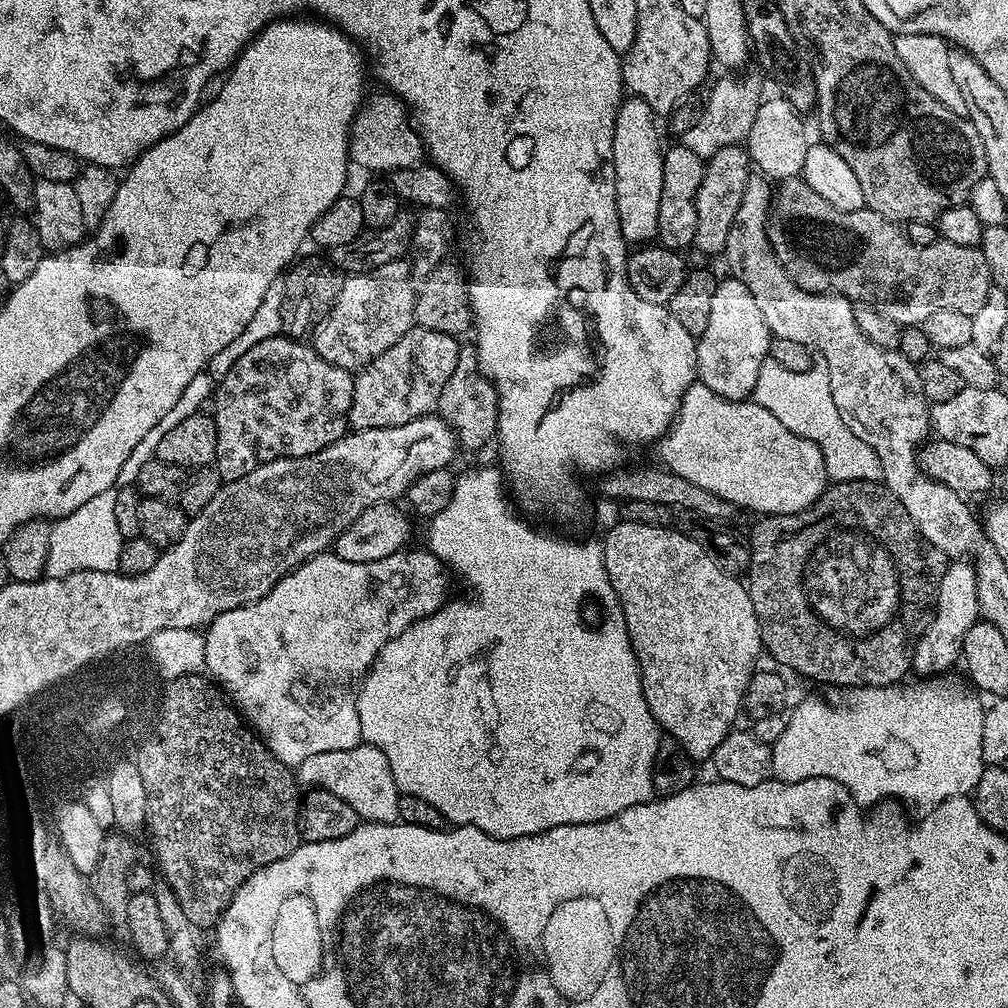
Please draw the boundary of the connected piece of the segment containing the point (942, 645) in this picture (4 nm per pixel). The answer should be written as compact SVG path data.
M966 560L949 563L946 574L939 586L936 607L932 613L932 621L920 636L912 659L912 672L920 678L940 678L943 672L959 665L964 650L964 639L970 634L970 626L981 619L978 606L977 576L975 567Z

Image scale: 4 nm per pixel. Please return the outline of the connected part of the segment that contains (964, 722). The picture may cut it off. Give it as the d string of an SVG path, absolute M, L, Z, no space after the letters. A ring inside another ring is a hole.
M916 682L920 684L916 684L913 688L904 688L900 686L893 686L891 688L857 688L855 689L854 696L857 696L856 704L852 704L848 708L848 712L843 712L840 708L831 708L828 704L823 704L820 700L804 700L800 705L797 706L796 709L793 707L791 709L790 715L788 716L788 721L786 722L786 730L782 730L782 734L778 737L778 742L774 742L770 745L772 749L772 770L771 775L775 777L777 780L781 780L782 782L786 782L789 784L790 782L802 782L806 778L830 778L834 782L838 782L843 788L847 788L850 795L855 798L857 804L861 806L867 806L867 804L880 804L883 800L892 799L892 802L900 802L896 800L905 800L908 804L917 804L918 807L924 808L923 810L931 809L933 806L941 804L942 802L946 802L950 798L954 798L955 796L967 796L971 797L973 793L975 793L976 787L978 786L978 782L982 778L982 774L985 770L985 762L982 758L982 722L984 721L984 710L985 705L983 703L980 704L981 697L979 695L973 694L967 687L964 688L955 688L952 684L940 684L944 682Z

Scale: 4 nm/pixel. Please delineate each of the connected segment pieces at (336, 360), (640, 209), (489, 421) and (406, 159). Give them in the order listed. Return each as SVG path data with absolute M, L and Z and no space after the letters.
M407 259L395 260L394 262L386 262L386 266L378 266L369 272L357 272L349 275L347 279L340 285L340 293L334 302L334 306L328 311L328 317L321 324L316 325L314 335L311 337L310 343L316 349L316 353L322 358L326 358L328 362L334 366L342 366L349 370L359 370L367 368L368 365L374 363L382 354L386 354L386 350L390 350L390 346L394 346L394 342L398 342L398 338L402 338L416 324L414 304L416 302L417 281L412 274L412 265Z
M629 95L621 100L618 118L614 122L614 178L620 232L632 246L644 246L656 240L658 202L662 202L662 162L664 154L660 132L656 129L657 113L645 100Z
M464 346L460 349L458 366L454 366L454 374L442 386L438 415L456 432L456 439L468 448L480 448L483 444L493 443L498 426L498 394L492 380L482 369L476 357L475 347Z
M391 94L384 96L369 95L361 104L359 112L352 120L352 131L348 138L348 154L353 165L356 164L368 174L391 174L403 168L417 167L425 159L424 142L420 139L420 133L416 131L410 113L404 101Z

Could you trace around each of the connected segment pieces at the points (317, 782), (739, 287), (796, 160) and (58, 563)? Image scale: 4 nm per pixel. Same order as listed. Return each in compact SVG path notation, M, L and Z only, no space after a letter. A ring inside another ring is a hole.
M361 742L350 750L326 750L326 754L314 754L299 764L298 780L308 788L321 788L330 790L330 794L338 794L342 802L350 802L350 806L354 806L361 821L394 824L401 819L400 787L394 782L394 774L390 774L390 762L386 762L386 754L372 744Z
M721 279L714 290L710 309L710 326L695 341L696 374L699 383L710 386L724 400L747 400L758 382L758 370L772 351L772 332L762 318L762 309L754 294L741 280Z
M765 99L754 114L754 126L746 141L748 157L752 159L755 171L763 174L769 181L783 182L799 177L804 170L806 150L810 143L808 132L804 129L805 117L789 100Z
M109 490L90 498L78 510L59 517L51 525L48 576L69 576L75 572L114 572L120 566L120 551L125 539L120 536L114 518L115 491Z

